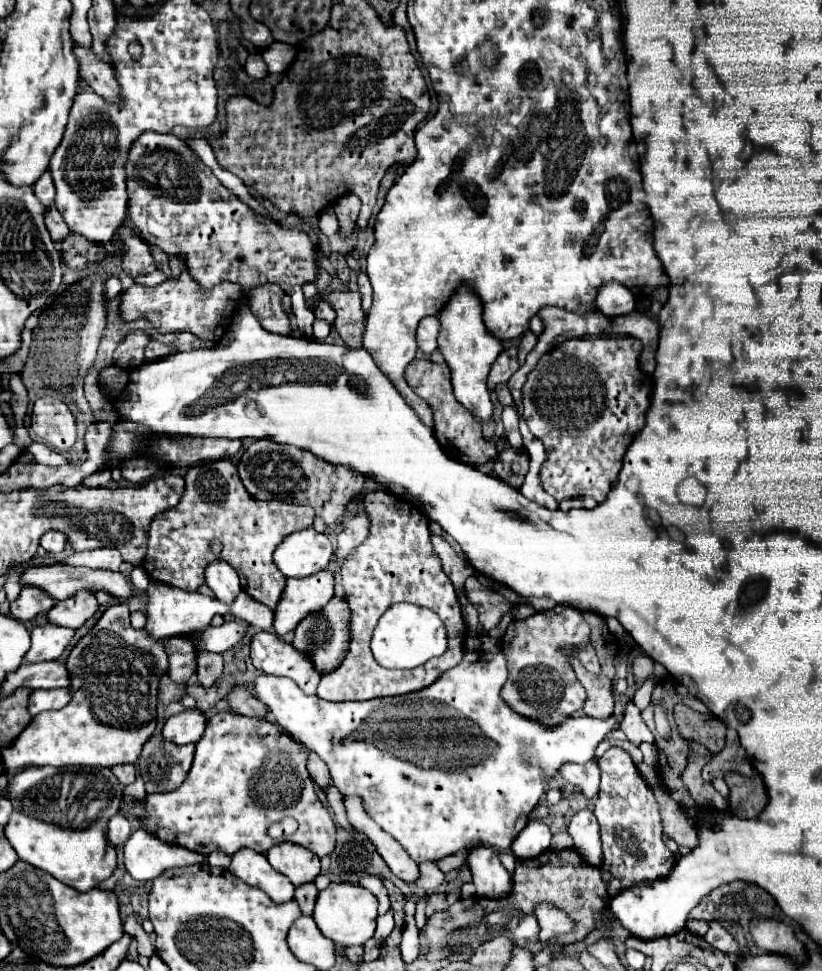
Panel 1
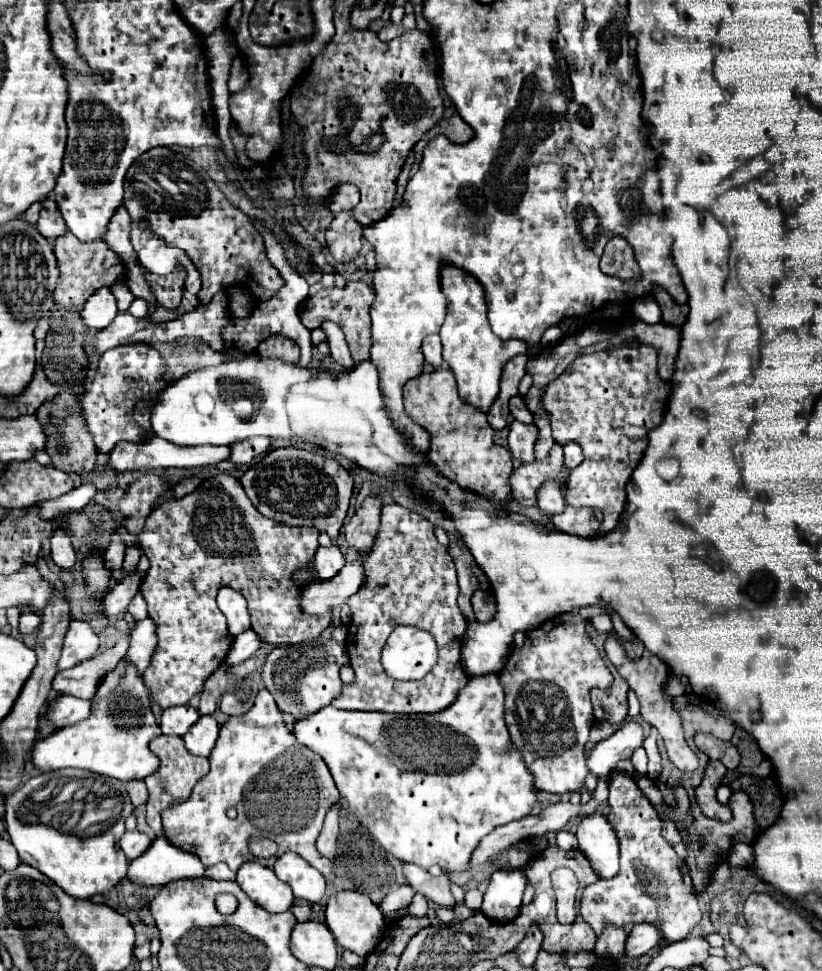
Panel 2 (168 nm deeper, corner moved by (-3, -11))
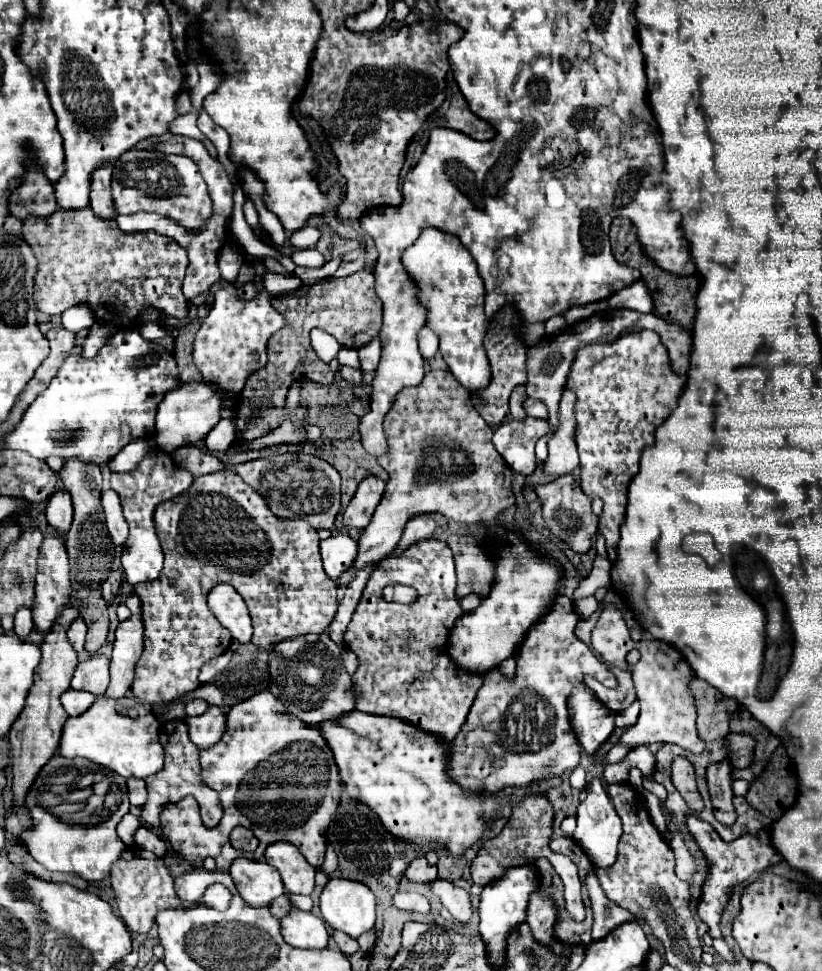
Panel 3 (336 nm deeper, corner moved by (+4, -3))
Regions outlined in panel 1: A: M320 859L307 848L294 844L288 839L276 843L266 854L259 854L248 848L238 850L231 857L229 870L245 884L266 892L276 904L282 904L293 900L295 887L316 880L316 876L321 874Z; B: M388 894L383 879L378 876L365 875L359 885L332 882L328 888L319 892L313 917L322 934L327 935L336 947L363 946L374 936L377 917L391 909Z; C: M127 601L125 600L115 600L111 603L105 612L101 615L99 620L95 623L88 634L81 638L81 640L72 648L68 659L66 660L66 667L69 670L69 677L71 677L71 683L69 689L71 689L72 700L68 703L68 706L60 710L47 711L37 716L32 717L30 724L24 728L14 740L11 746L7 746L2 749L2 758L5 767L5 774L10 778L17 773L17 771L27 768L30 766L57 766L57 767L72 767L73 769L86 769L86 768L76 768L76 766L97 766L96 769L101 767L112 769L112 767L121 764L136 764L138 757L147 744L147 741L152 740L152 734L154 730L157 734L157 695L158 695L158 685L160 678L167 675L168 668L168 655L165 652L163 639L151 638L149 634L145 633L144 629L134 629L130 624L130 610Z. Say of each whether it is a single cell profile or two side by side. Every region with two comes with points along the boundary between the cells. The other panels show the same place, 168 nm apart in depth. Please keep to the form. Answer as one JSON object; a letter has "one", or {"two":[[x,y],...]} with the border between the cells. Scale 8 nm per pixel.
{"A":{"two":[[265,854],[267,861],[277,871],[282,873],[294,887]]},"B":{"two":[[359,885],[365,887],[376,898],[378,903],[377,913],[379,915]]},"C":"one"}

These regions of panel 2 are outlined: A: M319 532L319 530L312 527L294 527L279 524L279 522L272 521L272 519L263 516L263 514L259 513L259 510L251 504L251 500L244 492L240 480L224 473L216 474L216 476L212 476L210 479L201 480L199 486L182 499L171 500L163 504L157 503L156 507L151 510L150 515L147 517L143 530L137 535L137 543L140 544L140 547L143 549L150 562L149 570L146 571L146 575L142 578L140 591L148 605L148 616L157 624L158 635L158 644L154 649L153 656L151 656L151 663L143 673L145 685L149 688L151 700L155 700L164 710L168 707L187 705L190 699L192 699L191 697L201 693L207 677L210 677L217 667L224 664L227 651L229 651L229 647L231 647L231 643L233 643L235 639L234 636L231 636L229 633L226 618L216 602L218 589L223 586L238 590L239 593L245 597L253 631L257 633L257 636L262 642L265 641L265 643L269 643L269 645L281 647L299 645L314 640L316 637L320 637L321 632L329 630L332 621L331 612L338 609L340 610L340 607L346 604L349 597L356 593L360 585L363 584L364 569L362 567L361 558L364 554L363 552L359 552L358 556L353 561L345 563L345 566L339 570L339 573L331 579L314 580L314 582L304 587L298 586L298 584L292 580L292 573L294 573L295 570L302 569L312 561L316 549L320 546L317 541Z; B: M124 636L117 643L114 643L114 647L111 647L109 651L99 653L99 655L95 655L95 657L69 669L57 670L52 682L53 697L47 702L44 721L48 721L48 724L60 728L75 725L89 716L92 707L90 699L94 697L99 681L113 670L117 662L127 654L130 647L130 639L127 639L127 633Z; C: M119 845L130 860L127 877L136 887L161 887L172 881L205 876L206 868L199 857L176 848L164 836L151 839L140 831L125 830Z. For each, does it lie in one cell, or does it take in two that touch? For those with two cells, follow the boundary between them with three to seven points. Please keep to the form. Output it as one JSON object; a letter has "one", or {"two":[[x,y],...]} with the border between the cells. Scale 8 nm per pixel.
{"A":{"two":[[303,587],[299,593],[299,605],[303,612],[330,612]]},"B":{"two":[[53,695],[56,693],[66,694],[89,700]]},"C":{"two":[[152,839],[142,853],[130,860]]}}

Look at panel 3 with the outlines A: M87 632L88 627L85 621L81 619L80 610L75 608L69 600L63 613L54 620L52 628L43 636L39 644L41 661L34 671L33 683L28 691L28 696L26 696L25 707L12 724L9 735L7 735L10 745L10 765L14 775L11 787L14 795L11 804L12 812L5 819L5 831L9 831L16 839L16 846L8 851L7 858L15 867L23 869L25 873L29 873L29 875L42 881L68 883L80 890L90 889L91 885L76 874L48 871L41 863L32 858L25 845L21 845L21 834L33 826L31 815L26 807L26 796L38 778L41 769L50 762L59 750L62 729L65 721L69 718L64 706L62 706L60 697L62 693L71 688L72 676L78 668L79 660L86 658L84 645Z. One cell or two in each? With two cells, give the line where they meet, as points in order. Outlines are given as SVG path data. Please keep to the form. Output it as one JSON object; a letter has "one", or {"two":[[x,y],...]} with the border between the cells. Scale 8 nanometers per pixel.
{"A":{"two":[[80,618],[78,617],[67,628],[66,632],[67,641],[76,651],[79,659]]}}

